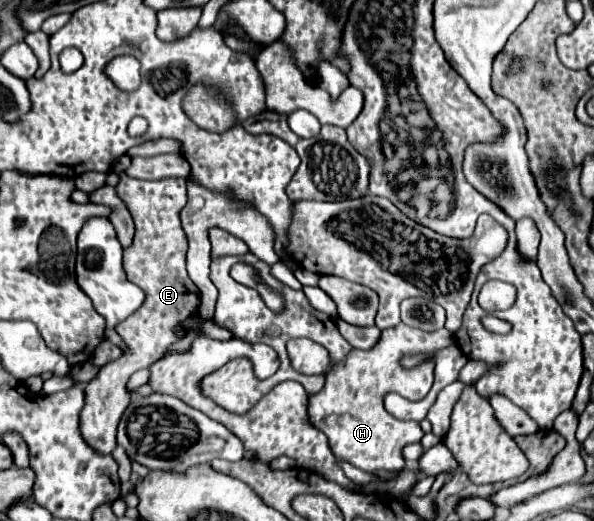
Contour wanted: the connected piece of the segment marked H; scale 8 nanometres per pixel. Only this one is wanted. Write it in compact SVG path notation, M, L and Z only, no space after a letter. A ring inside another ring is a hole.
M400 323L396 327L384 329L380 333L378 343L372 349L368 349L368 351L354 349L342 361L334 363L330 359L328 351L322 349L322 345L314 343L310 339L290 339L288 341L288 357L292 361L292 367L300 373L324 373L324 377L326 377L326 383L324 383L322 391L308 397L308 423L312 427L320 429L328 437L330 449L338 459L348 461L350 465L354 465L362 471L368 471L368 473L374 473L378 469L402 471L404 465L406 465L406 461L402 457L402 447L408 445L408 443L420 441L424 431L420 429L420 423L416 423L416 421L400 421L400 419L392 417L384 409L384 397L388 393L398 393L402 397L414 399L414 401L424 399L426 393L432 387L432 381L434 381L434 361L432 361L432 357L422 361L422 365L416 365L416 367L410 367L410 369L402 367L400 361L406 355L434 355L436 351L440 351L446 345L452 345L452 343L456 343L456 337L448 329L438 329L438 331L428 333L428 331L420 331L420 329L414 329L414 327L408 327L408 325Z

